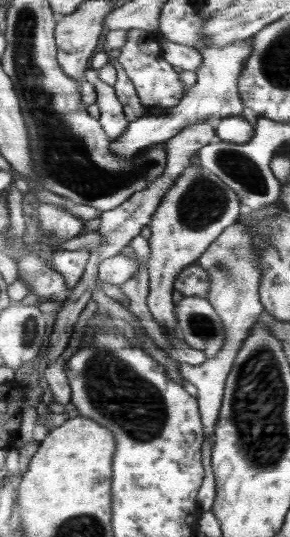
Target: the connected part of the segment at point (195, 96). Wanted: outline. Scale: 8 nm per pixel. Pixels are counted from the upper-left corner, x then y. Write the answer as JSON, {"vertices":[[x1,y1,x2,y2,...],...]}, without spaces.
{"vertices":[[251,37,230,43,225,47,205,47,201,50,203,61,196,69,196,84,185,92,180,103,161,116,143,115,138,120,129,123,123,133,111,143,111,152,122,159,132,159,143,148,162,144,171,140,177,133,189,125,197,125,203,121,217,121,227,116,241,116,244,104,239,94,239,77,248,57,252,55,255,42]]}

